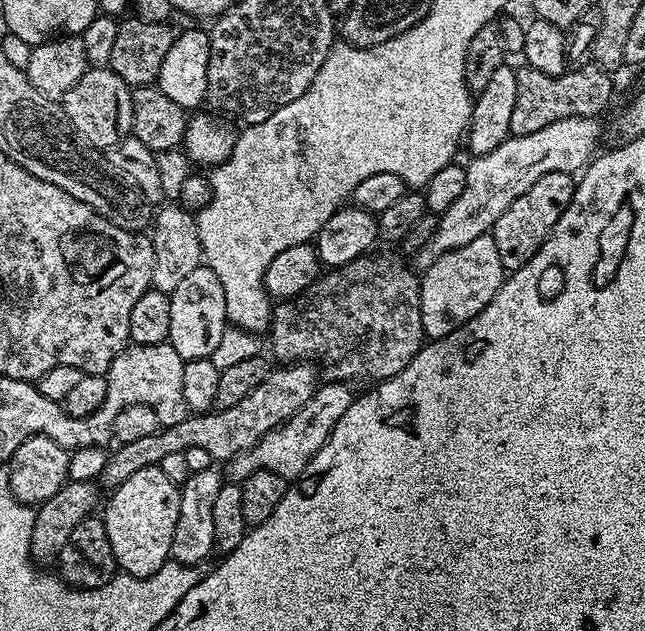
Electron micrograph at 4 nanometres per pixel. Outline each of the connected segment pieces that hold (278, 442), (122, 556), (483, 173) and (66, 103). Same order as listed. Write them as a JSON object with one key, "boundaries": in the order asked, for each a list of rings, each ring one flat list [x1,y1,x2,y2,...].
{"boundaries":[[[344,382,321,383,310,398,310,402,306,402,306,406,302,406,302,410,294,413,285,424,280,424,274,430,270,430,270,434,263,436,253,448,227,461,227,479,232,482,243,482,250,474,263,468,285,478,300,477,314,458,314,454,318,454,318,450,322,450,322,446,330,438,330,434,342,418,342,414,346,414,346,410,350,410,354,392,348,388,351,387]],[[157,466,130,474,122,486,111,489,112,496,102,508,102,519,110,546,114,550,117,569,121,573,138,578,154,574,172,555,174,526,178,526,180,488]],[[590,116,562,118,558,122,550,122,550,126,542,126,542,130,534,130,534,134,509,135,508,139,502,142,502,146,490,150,490,154,472,156,470,162,467,161,466,164,466,190,462,190,462,194,456,199,454,206,450,206,450,210,439,213,436,233,430,238,430,242,426,242,426,246,422,246,420,252,415,253,414,260,417,264,415,267,423,270,434,266,434,262,442,258,442,254,450,250,458,250,458,246,466,246,466,242,474,242,474,238,489,235,494,222,498,222,498,218,506,214,510,202,514,202,514,198,522,198,522,194,526,194,526,190,530,190,530,186,534,186,538,178,551,172,579,173,593,159,592,150,596,146,596,139,602,136,600,122,599,119]],[[89,67,82,78,78,78,78,82,66,90,62,97,62,107,66,118,72,123,72,131,85,144,97,150,114,147,122,139,122,133,132,126,132,88,109,67]]]}

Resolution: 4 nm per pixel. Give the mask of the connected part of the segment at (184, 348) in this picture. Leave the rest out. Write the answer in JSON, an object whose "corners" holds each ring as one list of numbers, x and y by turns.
{"corners":[[206,266,195,268,178,285,178,290,170,295,170,334,167,343,172,344,185,361,215,357,215,352,224,340,224,328,229,327,226,294,222,294,222,282,218,282,218,274,214,274,214,270]]}

